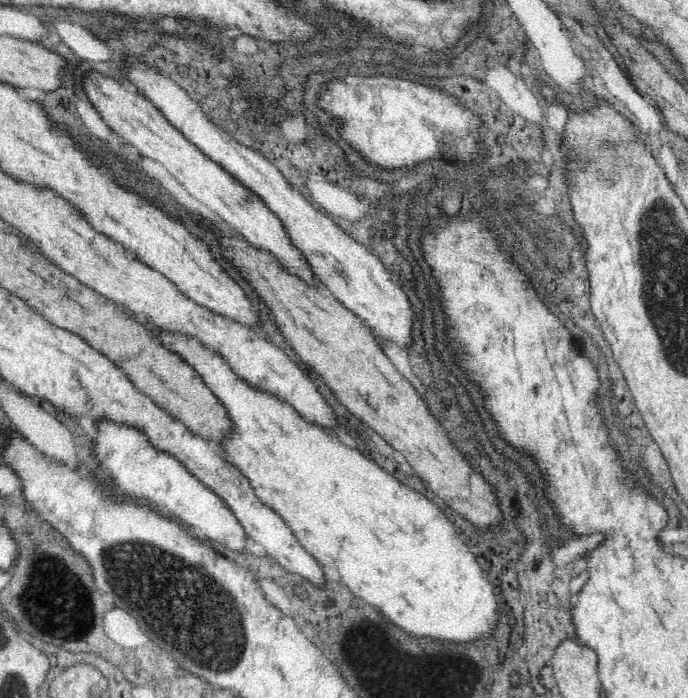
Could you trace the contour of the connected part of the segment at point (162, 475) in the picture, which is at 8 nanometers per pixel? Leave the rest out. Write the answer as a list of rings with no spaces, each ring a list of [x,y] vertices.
[[[99,421],[96,424],[98,424],[98,438],[94,451],[99,460],[98,473],[102,477],[108,474],[118,494],[122,492],[122,494],[146,498],[154,504],[156,510],[164,512],[164,516],[166,514],[178,516],[184,524],[194,528],[192,532],[204,536],[206,542],[218,542],[220,546],[227,546],[240,554],[242,552],[246,555],[250,554],[244,542],[245,530],[228,505],[192,476],[179,460],[154,449],[141,430],[115,424],[112,421]]]

